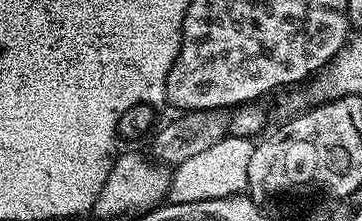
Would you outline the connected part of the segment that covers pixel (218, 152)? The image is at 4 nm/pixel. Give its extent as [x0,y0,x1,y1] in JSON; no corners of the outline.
[168,135,255,204]

